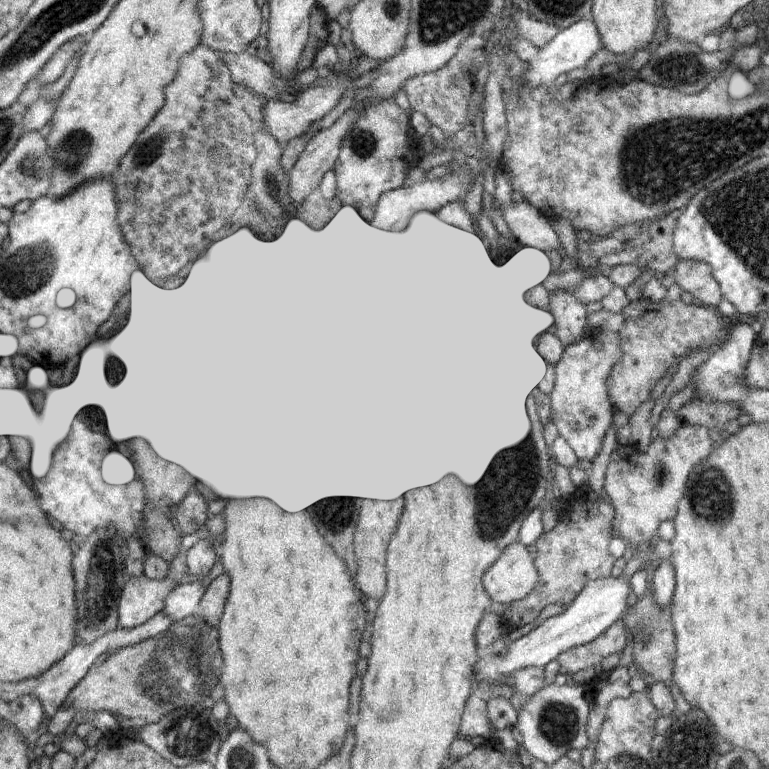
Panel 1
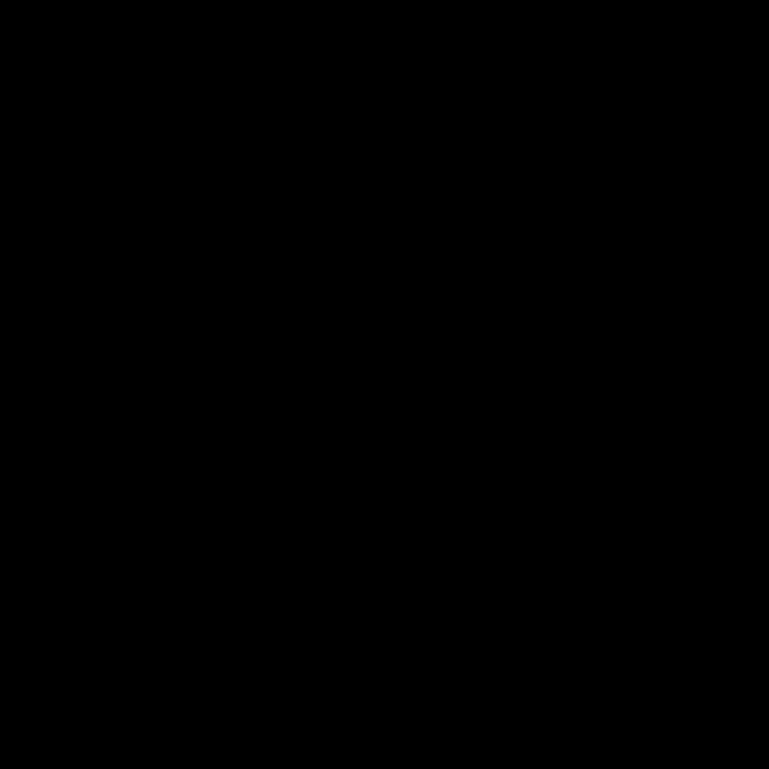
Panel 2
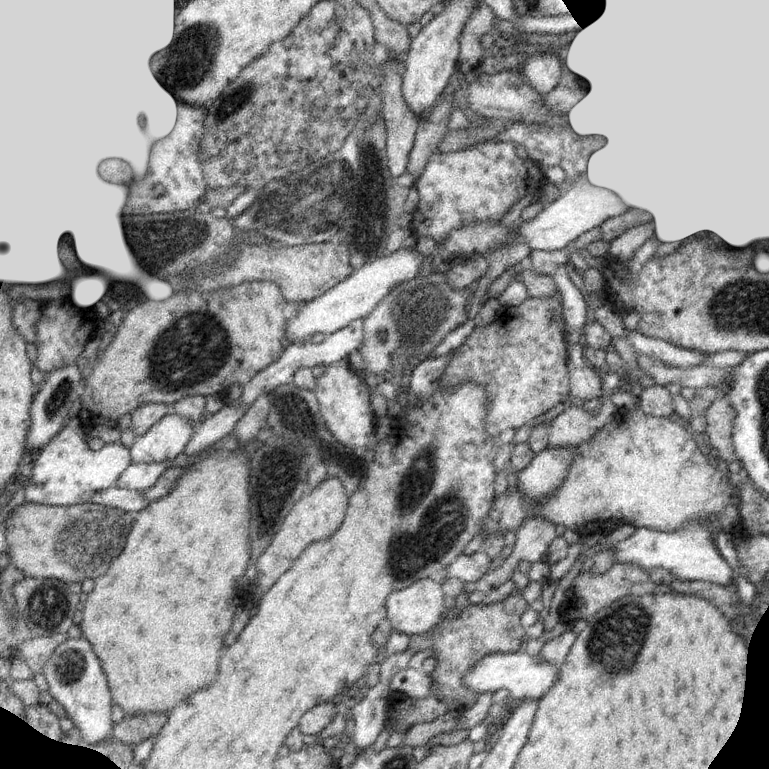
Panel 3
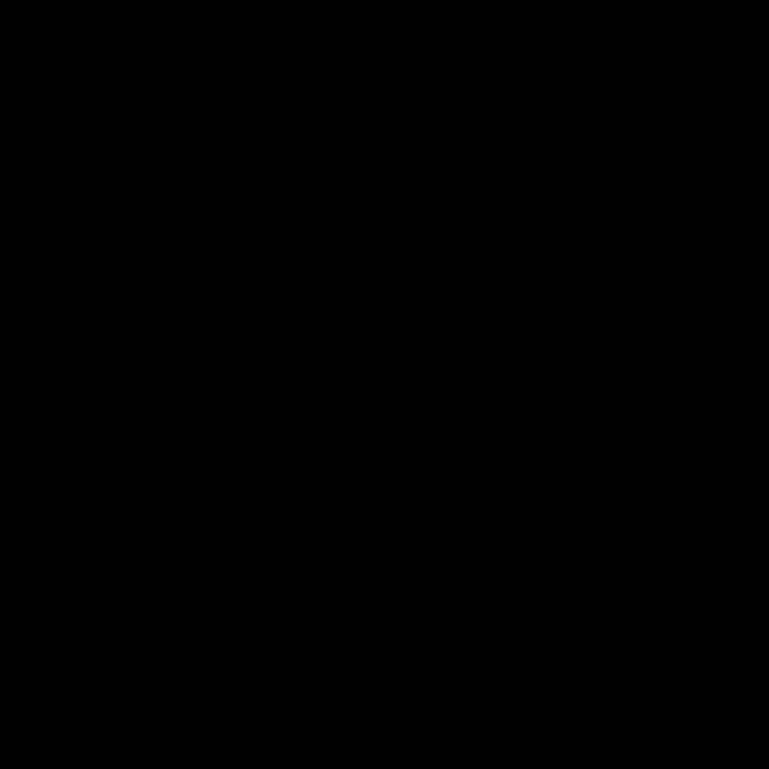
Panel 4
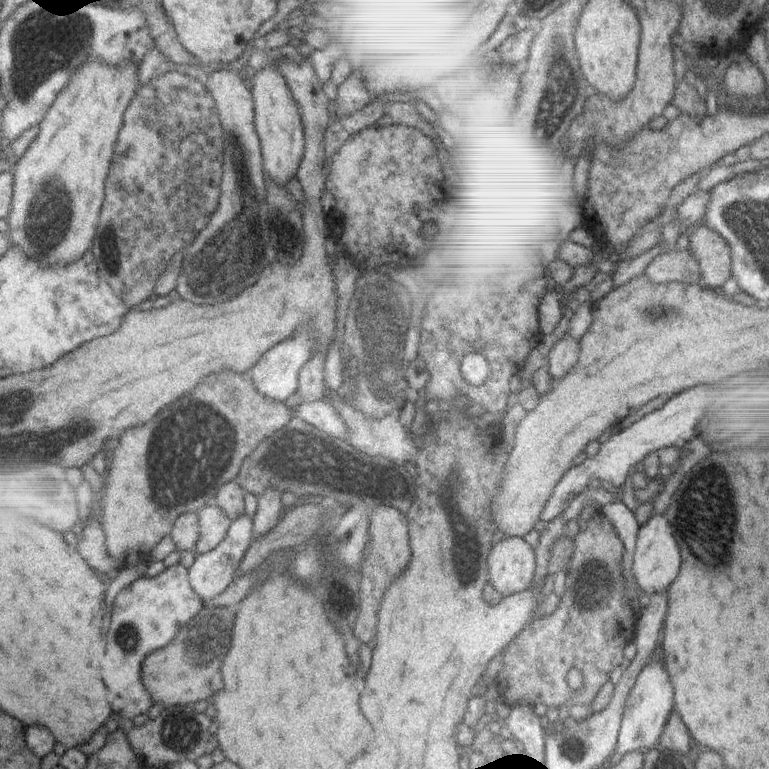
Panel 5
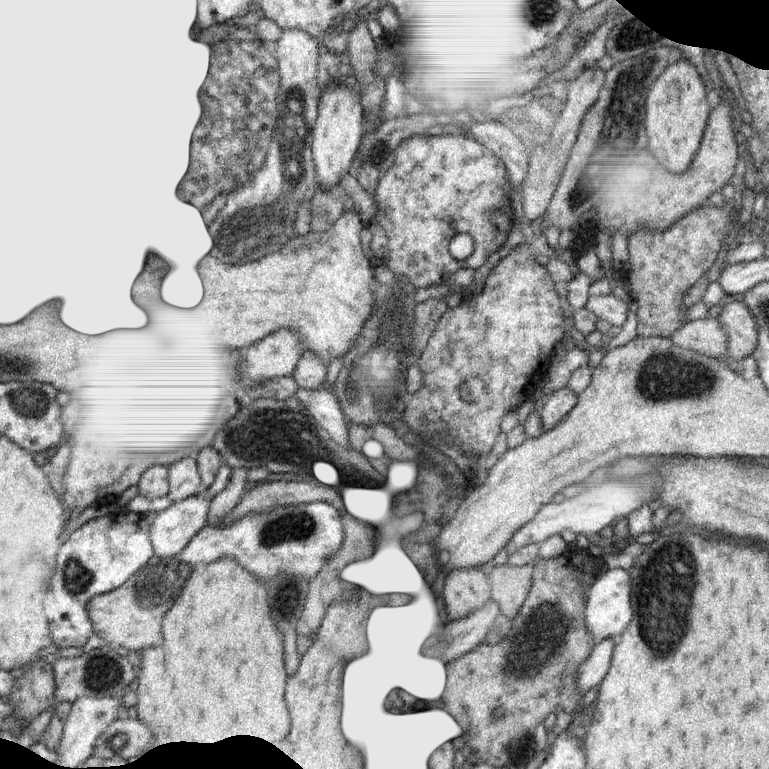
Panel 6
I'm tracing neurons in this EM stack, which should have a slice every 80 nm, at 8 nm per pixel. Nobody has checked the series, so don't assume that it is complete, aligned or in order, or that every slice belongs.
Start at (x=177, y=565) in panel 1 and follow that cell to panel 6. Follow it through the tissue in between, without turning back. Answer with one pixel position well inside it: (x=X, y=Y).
(x=102, y=555)

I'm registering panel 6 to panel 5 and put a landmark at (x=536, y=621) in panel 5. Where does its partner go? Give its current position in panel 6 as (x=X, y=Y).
(x=477, y=650)

